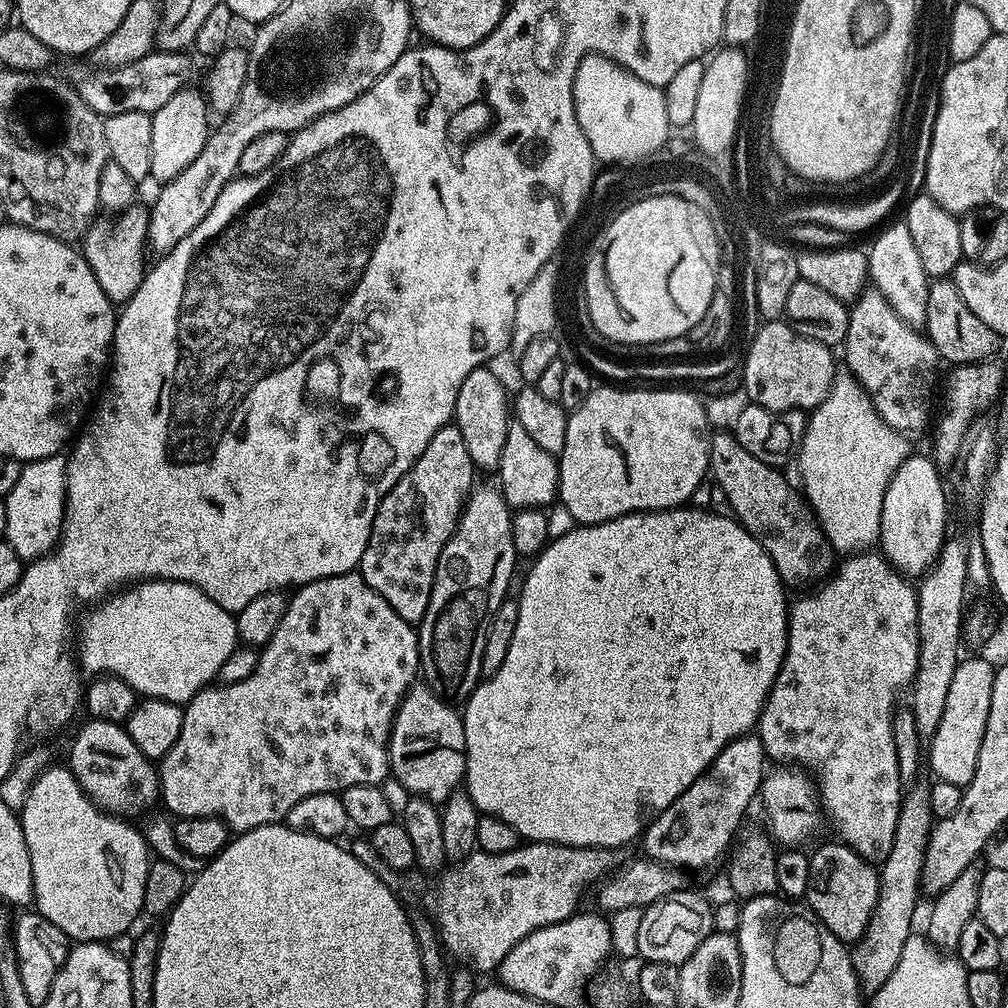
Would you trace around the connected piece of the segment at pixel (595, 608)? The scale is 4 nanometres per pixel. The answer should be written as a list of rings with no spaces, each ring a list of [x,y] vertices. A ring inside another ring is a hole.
[[[681,506],[678,508],[664,508],[661,512],[628,512],[624,516],[616,516],[613,520],[603,520],[600,524],[581,524],[574,526],[566,534],[555,537],[531,561],[532,569],[524,580],[524,589],[518,595],[518,607],[516,609],[516,625],[510,642],[510,650],[506,650],[506,658],[502,666],[490,677],[481,679],[474,691],[468,695],[468,699],[462,704],[462,719],[464,721],[464,733],[466,734],[466,791],[474,806],[485,816],[502,818],[525,841],[538,844],[565,844],[571,848],[610,848],[620,850],[623,844],[631,840],[639,841],[643,837],[647,826],[660,816],[676,798],[687,790],[691,784],[703,774],[722,748],[728,743],[734,742],[742,735],[751,733],[756,723],[760,720],[760,711],[774,686],[774,682],[780,673],[780,667],[784,661],[784,651],[788,645],[788,613],[786,611],[786,600],[784,604],[784,592],[780,576],[772,565],[772,559],[766,555],[763,543],[754,538],[753,533],[743,527],[739,520],[731,515],[715,516],[712,512],[699,512],[693,506]]]

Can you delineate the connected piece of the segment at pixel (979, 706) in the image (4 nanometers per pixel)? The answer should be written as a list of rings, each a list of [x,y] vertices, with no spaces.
[[[980,654],[961,659],[954,670],[954,679],[950,681],[950,691],[946,697],[946,710],[942,710],[942,722],[938,722],[938,730],[930,737],[926,748],[926,762],[932,766],[932,776],[942,782],[954,782],[954,786],[963,788],[974,778],[974,770],[978,770],[978,750],[982,750],[982,738],[986,734],[986,718],[990,718],[990,698],[994,690],[996,668],[983,659]]]

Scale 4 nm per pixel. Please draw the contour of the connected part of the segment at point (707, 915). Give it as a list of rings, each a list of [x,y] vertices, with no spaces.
[[[681,890],[671,892],[666,898],[649,904],[642,914],[642,926],[638,931],[639,959],[644,962],[663,964],[685,964],[702,946],[702,942],[713,933],[713,905],[708,905],[704,896],[696,892]]]

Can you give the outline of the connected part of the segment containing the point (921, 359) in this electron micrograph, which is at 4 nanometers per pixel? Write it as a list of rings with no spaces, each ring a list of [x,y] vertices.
[[[875,286],[865,287],[864,291],[851,305],[848,314],[848,333],[842,345],[847,371],[858,381],[861,388],[872,399],[876,413],[890,426],[893,432],[909,434],[920,432],[928,424],[932,412],[932,379],[935,378],[938,353],[931,340],[923,331],[910,327],[886,302],[886,298]]]

